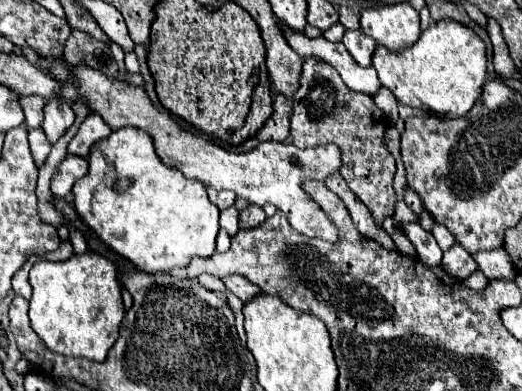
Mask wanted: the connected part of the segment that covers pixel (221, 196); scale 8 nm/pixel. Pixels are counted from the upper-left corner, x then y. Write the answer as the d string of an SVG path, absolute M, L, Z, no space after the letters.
M209 187L207 193L209 193L209 199L211 199L215 205L219 205L221 211L227 209L227 207L231 207L231 205L235 203L235 199L237 199L237 195L231 193L231 191L215 191L215 189Z

